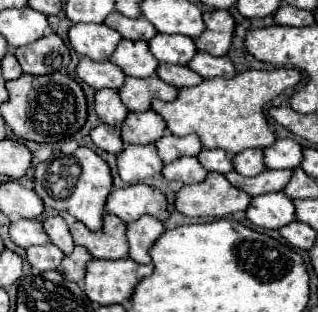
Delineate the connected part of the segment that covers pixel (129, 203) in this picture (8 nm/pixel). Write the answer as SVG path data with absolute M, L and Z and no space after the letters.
M144 183L128 185L124 189L114 189L110 193L110 199L106 201L106 207L108 213L118 215L126 223L140 219L142 215L152 215L160 221L166 221L170 217L166 195L160 189Z

